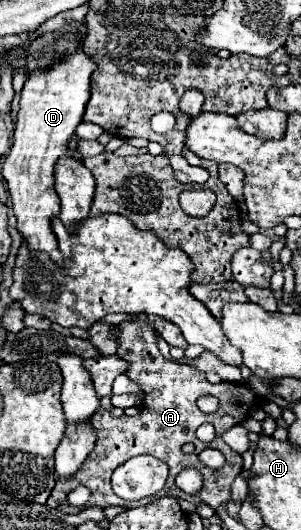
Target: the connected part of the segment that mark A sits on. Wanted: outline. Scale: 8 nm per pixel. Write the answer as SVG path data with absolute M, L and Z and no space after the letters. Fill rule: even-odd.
M143 320L125 322L125 324L117 326L117 330L119 330L119 334L117 334L117 338L119 338L117 356L129 362L127 376L131 380L135 380L141 388L145 388L141 414L131 418L131 416L115 417L105 410L95 412L93 426L95 426L95 432L97 432L97 444L95 444L93 452L81 464L79 472L75 472L75 476L71 476L71 480L57 480L57 484L55 484L55 488L53 488L53 492L51 492L51 496L49 496L45 506L47 508L55 508L55 510L65 512L65 514L79 512L81 508L73 508L67 502L67 494L71 490L75 490L77 486L87 486L91 490L91 498L89 498L89 502L85 506L101 506L101 508L107 508L107 506L135 508L150 504L155 499L161 498L161 496L173 496L173 498L181 498L181 500L191 500L195 506L199 506L203 502L203 504L207 504L211 508L217 508L219 504L229 502L231 500L231 494L229 494L231 492L231 484L233 484L235 476L243 470L243 460L241 460L241 456L237 452L231 452L231 448L223 442L221 434L227 432L231 426L241 424L251 414L253 408L257 408L257 406L261 406L265 402L265 398L261 394L257 394L249 384L243 384L243 382L241 384L229 384L229 382L211 384L211 382L207 382L205 374L195 370L193 366L169 362L157 350L155 330ZM203 394L211 394L211 396L219 398L219 410L215 414L211 414L211 416L203 414L197 408L197 398L203 396ZM205 422L211 422L215 426L215 430L217 430L217 436L215 436L215 440L211 444L203 444L195 436L195 430L201 424L205 424ZM185 442L193 442L197 446L195 454L183 454L181 452L181 446ZM205 448L217 448L217 450L223 452L227 462L225 462L225 466L221 470L212 470L201 463L199 452L205 450ZM139 454L153 454L155 458L163 460L169 466L167 488L163 488L157 496L145 497L139 502L123 500L123 498L115 496L115 492L111 488L111 474L113 474L113 470L119 464L123 464L125 460L129 460L133 456L139 456ZM187 467L197 468L203 475L203 488L201 488L201 492L197 496L187 496L185 492L181 492L175 486L175 476L179 474L179 470Z

